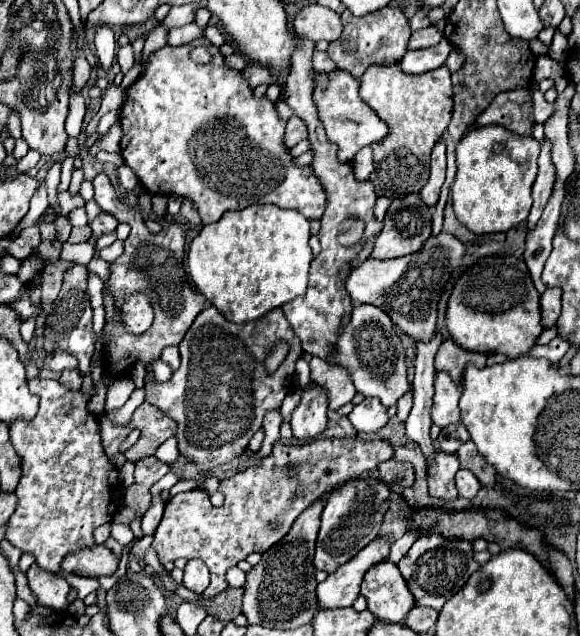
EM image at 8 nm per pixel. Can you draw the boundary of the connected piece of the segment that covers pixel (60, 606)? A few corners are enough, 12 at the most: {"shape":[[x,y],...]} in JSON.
{"shape":[[33,563],[27,571],[37,605],[67,609],[71,585]]}

